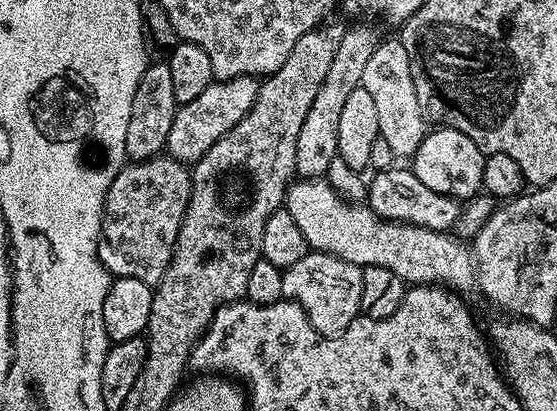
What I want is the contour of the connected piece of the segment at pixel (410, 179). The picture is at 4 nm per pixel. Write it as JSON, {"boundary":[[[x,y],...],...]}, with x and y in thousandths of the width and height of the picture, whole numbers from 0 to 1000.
{"boundary":[[[731,406],[688,411],[673,433],[664,433],[657,496],[684,533],[763,552],[786,567],[815,560],[828,506],[826,482],[792,474],[785,465],[763,455],[763,445],[756,445],[756,436],[749,436],[749,426]]]}

